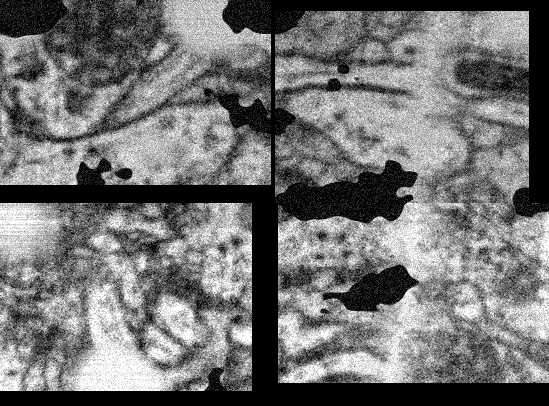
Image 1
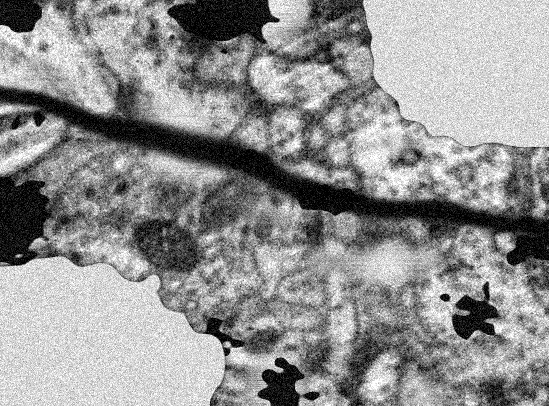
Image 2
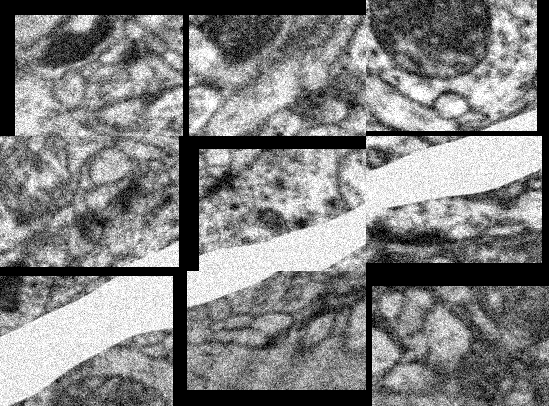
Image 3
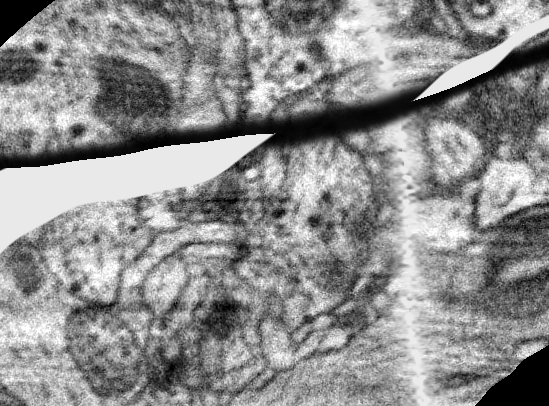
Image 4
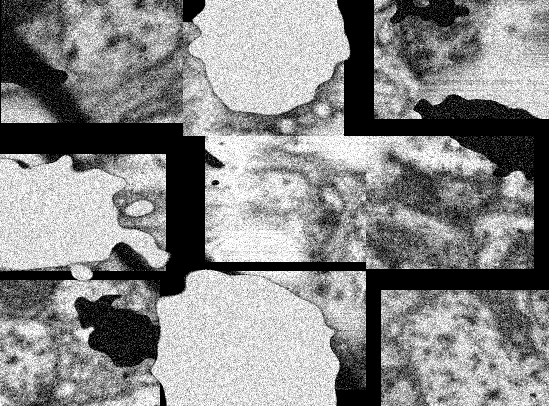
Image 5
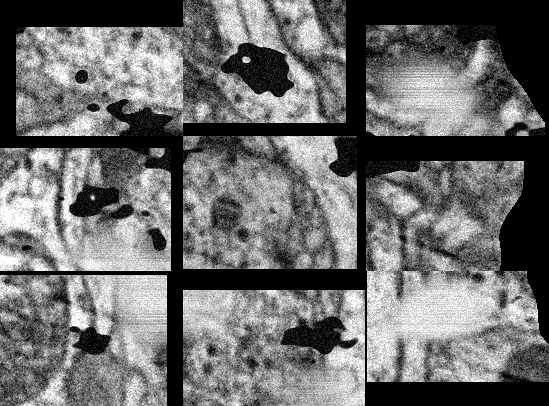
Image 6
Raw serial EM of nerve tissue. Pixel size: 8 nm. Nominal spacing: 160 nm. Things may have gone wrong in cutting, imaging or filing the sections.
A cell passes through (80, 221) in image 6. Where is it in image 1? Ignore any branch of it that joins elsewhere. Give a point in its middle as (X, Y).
(158, 348)

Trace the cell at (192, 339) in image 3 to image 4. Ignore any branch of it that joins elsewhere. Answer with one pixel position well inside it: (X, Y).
(276, 342)

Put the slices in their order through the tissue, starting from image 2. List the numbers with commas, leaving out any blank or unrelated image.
2, 5, 6, 1, 3, 4

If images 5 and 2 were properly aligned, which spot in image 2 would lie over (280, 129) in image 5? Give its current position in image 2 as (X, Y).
(306, 138)

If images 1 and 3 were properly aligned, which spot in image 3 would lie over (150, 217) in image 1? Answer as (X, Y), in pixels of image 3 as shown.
(376, 248)

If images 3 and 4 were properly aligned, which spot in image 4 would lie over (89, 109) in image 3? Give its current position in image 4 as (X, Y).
(77, 263)

